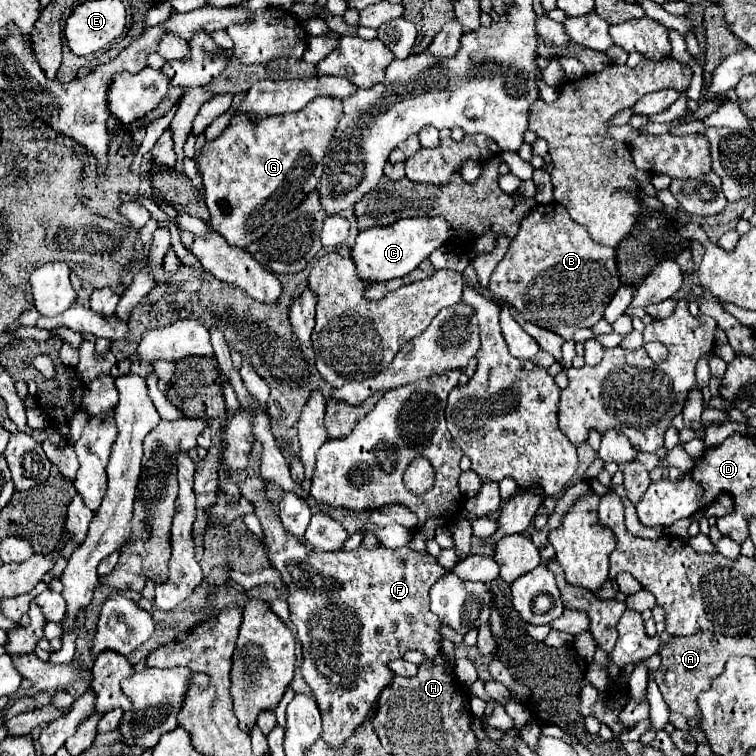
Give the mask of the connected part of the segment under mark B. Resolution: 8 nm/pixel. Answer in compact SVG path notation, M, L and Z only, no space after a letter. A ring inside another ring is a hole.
M556 202L536 206L522 220L520 232L490 278L490 292L496 298L510 302L524 320L556 332L564 340L572 340L578 328L592 328L618 288L614 248L594 242L584 226L572 222Z

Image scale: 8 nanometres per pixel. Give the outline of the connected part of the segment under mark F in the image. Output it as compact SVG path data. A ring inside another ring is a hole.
M252 450L248 452L246 480L240 486L240 492L254 506L264 530L264 544L268 546L268 558L272 566L280 572L284 586L288 588L288 610L290 620L296 626L298 638L302 642L304 662L300 666L304 680L314 692L314 698L320 706L324 732L322 740L330 746L344 744L352 736L352 730L364 722L372 710L374 700L380 690L394 678L388 670L388 662L402 658L408 650L420 650L427 658L433 660L440 652L440 620L430 612L428 590L430 586L446 574L446 570L436 562L428 552L416 552L410 546L402 548L358 548L352 552L320 552L310 550L306 544L298 542L290 532L284 530L278 514L272 508L272 502L264 496L266 480L260 474L260 460L254 458Z

